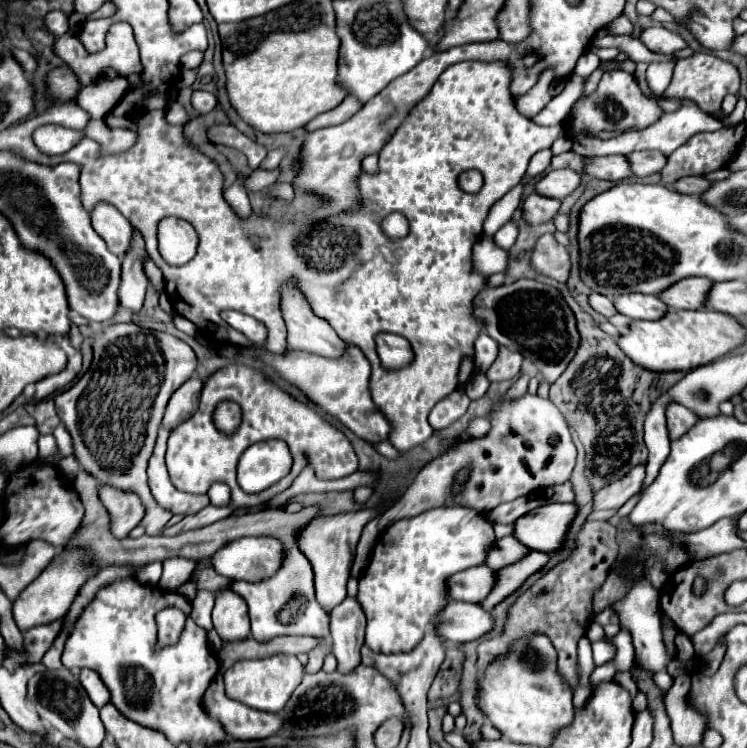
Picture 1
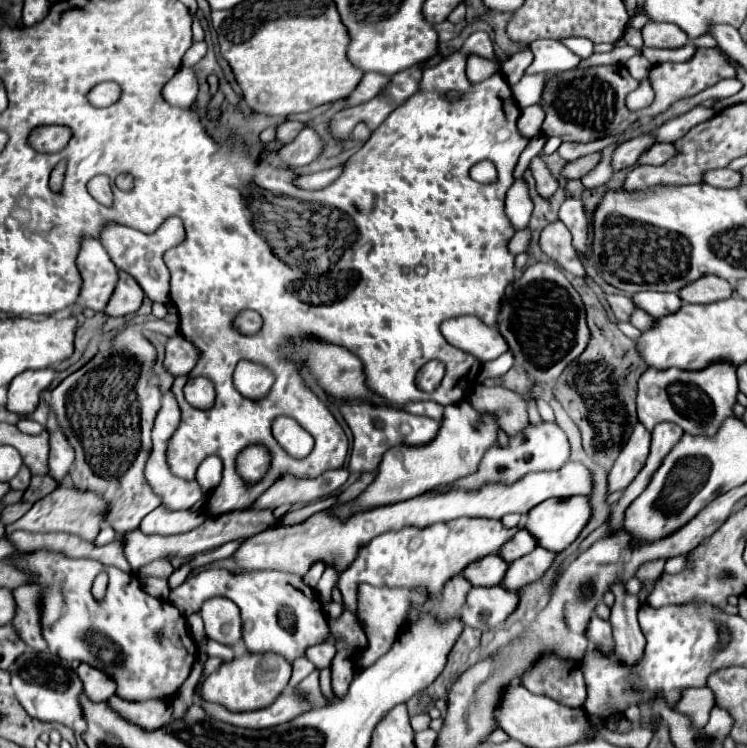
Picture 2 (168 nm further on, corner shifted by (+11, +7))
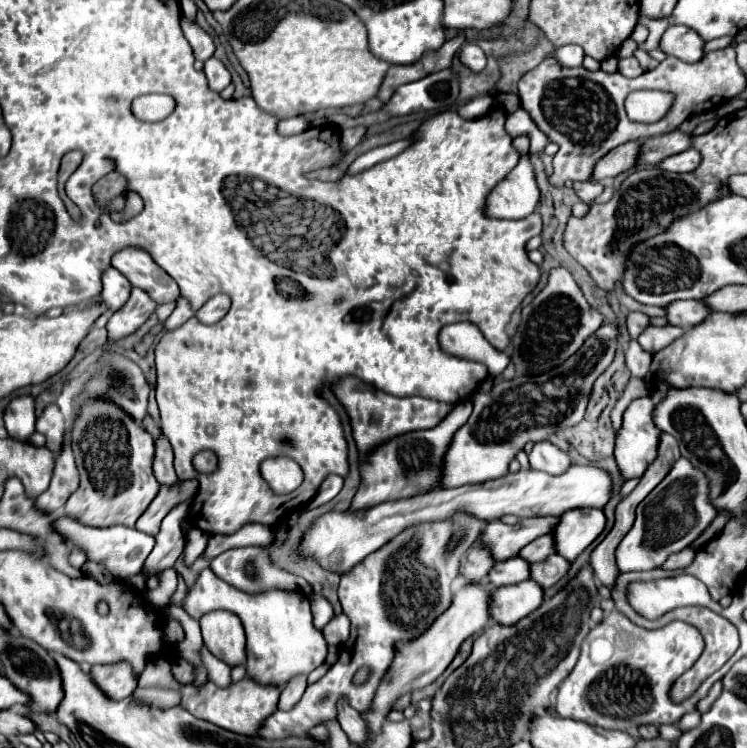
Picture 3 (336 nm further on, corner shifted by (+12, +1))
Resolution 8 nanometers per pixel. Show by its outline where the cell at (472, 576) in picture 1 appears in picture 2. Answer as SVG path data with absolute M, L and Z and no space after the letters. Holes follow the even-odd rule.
M487 555L477 563L465 567L465 575L473 585L499 585L507 573L509 563L501 559L501 555Z

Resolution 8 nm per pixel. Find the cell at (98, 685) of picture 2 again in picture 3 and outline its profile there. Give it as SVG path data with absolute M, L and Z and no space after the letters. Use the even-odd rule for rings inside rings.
M114 663L114 665L96 665L90 671L96 687L104 691L112 701L126 699L136 689L136 677L128 663Z

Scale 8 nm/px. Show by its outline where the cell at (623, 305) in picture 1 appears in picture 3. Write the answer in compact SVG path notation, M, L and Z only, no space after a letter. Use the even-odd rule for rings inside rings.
M672 301L672 305L664 307L664 311L670 325L688 329L690 325L696 325L696 321L704 321L710 309L704 301Z

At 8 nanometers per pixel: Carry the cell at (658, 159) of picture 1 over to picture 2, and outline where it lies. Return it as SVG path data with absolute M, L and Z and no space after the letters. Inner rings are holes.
M655 143L655 147L651 147L645 155L641 155L639 163L641 165L663 165L675 155L677 155L677 149L673 143Z

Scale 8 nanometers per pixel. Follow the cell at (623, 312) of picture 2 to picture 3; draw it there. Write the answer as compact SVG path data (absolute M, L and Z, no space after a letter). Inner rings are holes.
M628 313L626 315L626 327L628 327L628 333L632 339L636 339L646 327L648 327L648 315L644 313Z

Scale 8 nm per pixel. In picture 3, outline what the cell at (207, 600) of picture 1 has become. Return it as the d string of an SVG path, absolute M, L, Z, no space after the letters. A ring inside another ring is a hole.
M202 645L200 649L200 657L202 657L202 663L206 667L206 673L208 673L208 679L214 681L216 685L230 685L230 667L224 665L224 661L220 661L218 657L212 657L212 653L208 653L208 649Z

